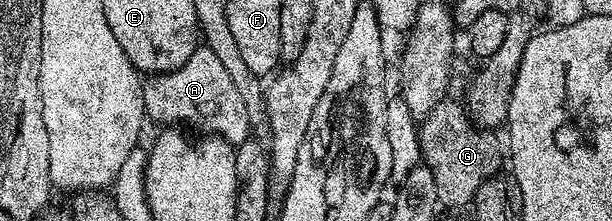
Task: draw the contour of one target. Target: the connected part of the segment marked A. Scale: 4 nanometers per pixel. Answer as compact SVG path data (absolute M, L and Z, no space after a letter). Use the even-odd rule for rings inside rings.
M197 47L181 67L171 73L157 73L143 81L143 111L148 118L160 121L163 127L179 127L182 121L196 121L214 136L224 137L231 145L240 145L252 132L245 102L236 84L225 71L221 59L206 47Z

